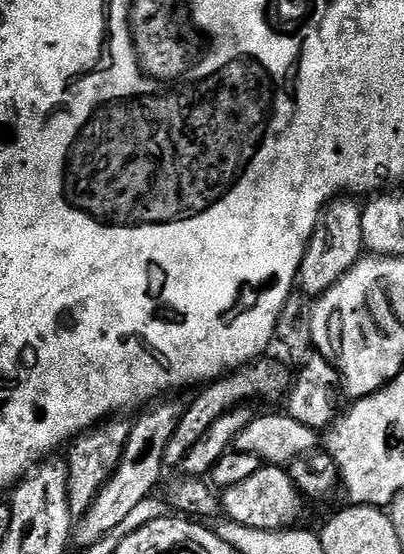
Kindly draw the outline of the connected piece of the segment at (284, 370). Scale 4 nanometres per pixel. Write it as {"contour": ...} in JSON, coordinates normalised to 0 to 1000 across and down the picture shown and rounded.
{"contour":[[[639,648],[616,653],[614,659],[597,661],[594,666],[579,666],[574,673],[532,688],[515,690],[495,704],[498,709],[475,726],[465,726],[453,756],[443,764],[443,771],[433,771],[433,785],[423,785],[423,800],[413,800],[413,821],[408,823],[411,841],[446,841],[448,832],[465,816],[473,814],[483,794],[478,782],[478,767],[510,771],[532,764],[554,745],[572,744],[587,733],[616,727],[634,727],[649,717],[656,724],[686,724],[708,715],[715,708],[720,693],[720,666],[703,652],[656,652],[658,648]]]}

